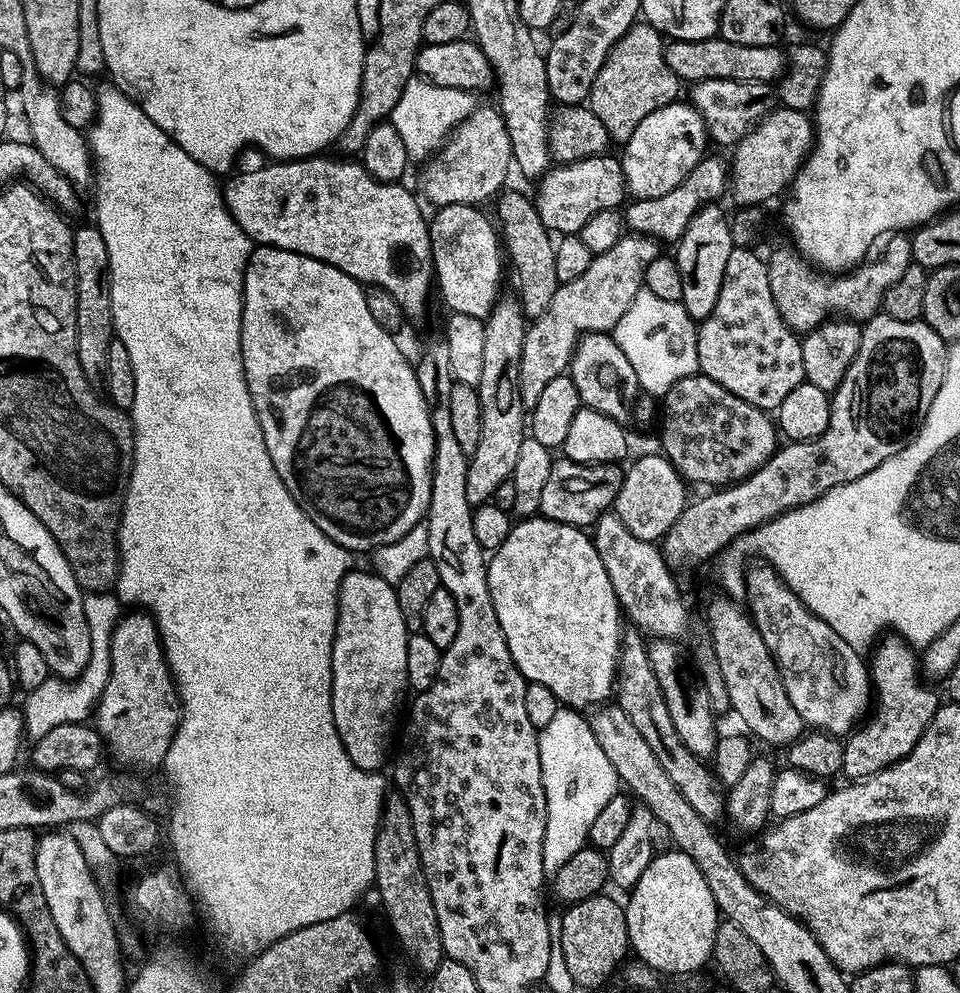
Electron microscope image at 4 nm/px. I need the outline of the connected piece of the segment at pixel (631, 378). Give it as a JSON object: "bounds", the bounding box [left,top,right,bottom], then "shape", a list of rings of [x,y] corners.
{"bounds":[570,332,642,425],"shape":[[[588,332],[576,343],[572,355],[570,375],[574,386],[578,386],[578,394],[583,407],[598,410],[608,418],[627,425],[633,419],[633,405],[641,395],[642,389],[634,374],[634,366],[630,366],[626,354],[618,346],[615,335],[607,332]]]}

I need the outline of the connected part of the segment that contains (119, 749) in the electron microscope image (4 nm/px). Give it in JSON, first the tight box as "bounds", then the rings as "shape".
{"bounds":[94,610,180,768],"shape":[[[132,610],[121,615],[116,622],[116,629],[110,642],[110,678],[106,690],[102,690],[100,700],[96,703],[94,726],[103,736],[107,751],[120,764],[128,768],[156,768],[163,765],[166,750],[180,725],[180,696],[176,692],[176,681],[164,657],[164,647],[160,641],[160,631],[151,616],[143,610]]]}

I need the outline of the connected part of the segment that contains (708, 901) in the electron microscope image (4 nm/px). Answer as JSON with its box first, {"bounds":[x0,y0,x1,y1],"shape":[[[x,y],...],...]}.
{"bounds":[626,850,722,976],"shape":[[[671,850],[653,855],[650,866],[642,870],[642,878],[627,893],[626,930],[628,943],[635,959],[649,964],[657,974],[669,972],[672,976],[684,976],[687,972],[696,972],[704,963],[712,960],[712,947],[716,937],[716,927],[722,923],[720,911],[716,908],[714,894],[710,894],[710,886],[706,886],[706,878],[698,866],[684,852]]]}

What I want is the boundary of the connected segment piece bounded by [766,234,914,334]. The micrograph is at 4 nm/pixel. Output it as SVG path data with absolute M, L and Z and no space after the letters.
M892 234L887 237L888 245L880 252L877 260L873 258L865 259L856 265L855 268L837 275L835 278L826 278L825 273L814 270L795 247L776 248L772 253L767 253L766 263L768 266L768 277L770 278L770 292L774 294L774 304L778 306L778 312L793 332L797 334L807 334L813 332L816 327L823 324L833 314L843 314L847 319L863 322L877 315L881 311L884 295L894 282L906 271L906 266L914 263L912 258L912 241L907 235Z

